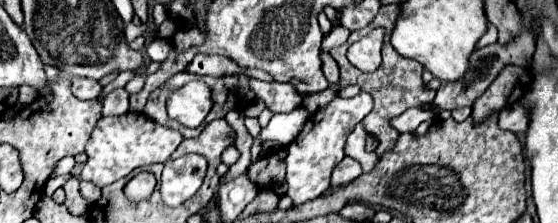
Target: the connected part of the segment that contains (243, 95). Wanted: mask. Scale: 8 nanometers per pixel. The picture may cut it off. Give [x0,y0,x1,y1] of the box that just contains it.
[200,73,256,121]

